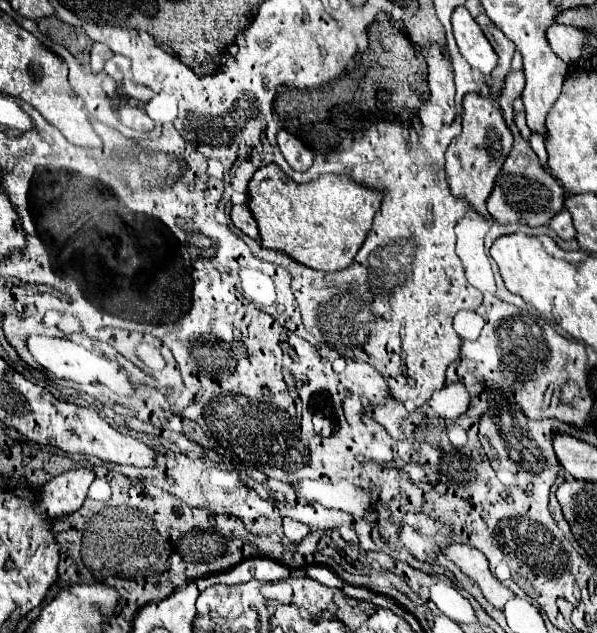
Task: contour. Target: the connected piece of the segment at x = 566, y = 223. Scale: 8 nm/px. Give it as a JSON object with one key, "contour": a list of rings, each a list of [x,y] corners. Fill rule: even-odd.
{"contour":[[[561,210],[561,212],[549,222],[549,228],[551,228],[557,236],[561,236],[563,240],[573,240],[573,238],[575,238],[573,220],[571,220],[569,212],[565,212],[565,210]]]}

